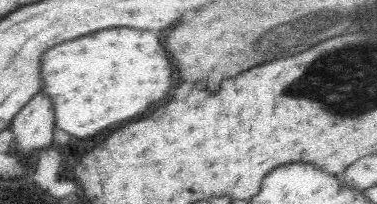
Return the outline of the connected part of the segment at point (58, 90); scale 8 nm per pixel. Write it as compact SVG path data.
M118 27L82 35L80 39L68 40L44 52L40 56L42 85L38 92L44 93L43 95L52 100L56 129L76 139L86 139L88 135L92 137L104 127L134 119L136 115L144 113L146 107L152 103L152 99L158 101L164 97L164 93L168 91L168 77L172 87L172 69L158 39L152 37L150 31Z

